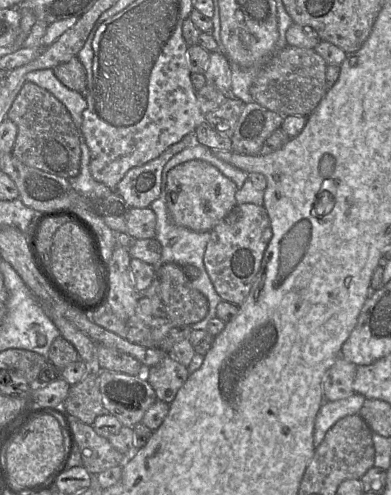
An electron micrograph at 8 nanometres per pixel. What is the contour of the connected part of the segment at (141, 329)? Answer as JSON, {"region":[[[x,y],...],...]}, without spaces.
{"region":[[[166,263],[157,269],[158,291],[151,297],[140,297],[134,314],[128,320],[118,318],[108,303],[90,313],[97,325],[117,334],[131,343],[159,348],[162,340],[174,327],[186,326],[203,320],[209,309],[207,298],[191,285],[191,280],[183,268],[175,263]]]}

